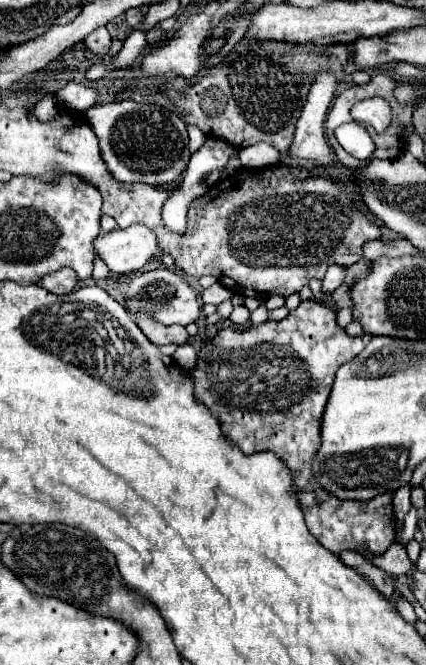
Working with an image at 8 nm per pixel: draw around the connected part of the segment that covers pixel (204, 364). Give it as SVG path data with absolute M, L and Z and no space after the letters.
M313 299L301 301L301 305L281 321L253 325L247 331L219 331L217 337L199 351L197 367L193 371L195 397L213 411L213 415L221 421L223 435L227 435L235 445L239 445L241 451L245 451L247 455L259 451L273 451L289 465L295 485L299 487L301 507L321 507L323 503L331 503L335 507L339 499L331 497L327 489L317 487L311 463L315 461L315 451L321 443L321 417L331 393L335 373L343 363L357 357L363 347L363 337L351 337L343 327L337 325L335 309L321 305Z

